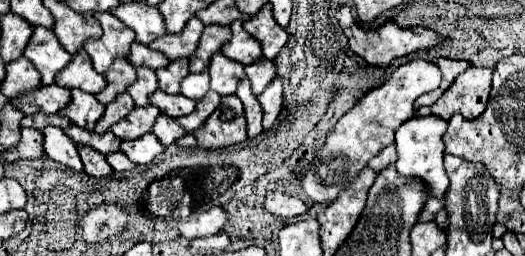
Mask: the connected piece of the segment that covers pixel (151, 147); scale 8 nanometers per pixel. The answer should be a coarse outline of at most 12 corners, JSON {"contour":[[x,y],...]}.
{"contour":[[152,136],[122,140],[124,152],[134,164],[150,164],[164,146]]}

